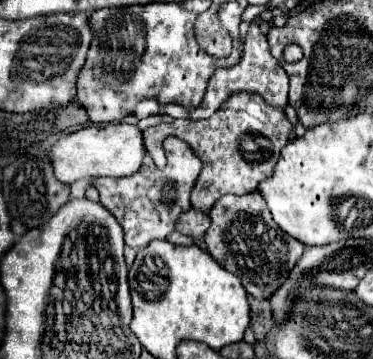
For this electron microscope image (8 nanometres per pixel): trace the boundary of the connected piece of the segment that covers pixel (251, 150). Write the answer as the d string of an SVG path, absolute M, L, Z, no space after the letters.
M230 94L222 108L218 108L212 118L190 122L190 120L174 120L162 122L154 128L144 130L144 144L148 154L158 160L158 150L162 140L168 136L176 136L192 146L192 150L202 158L202 172L192 190L192 206L200 212L210 212L212 204L224 194L244 196L256 190L256 186L266 180L274 164L278 162L282 146L288 142L292 124L284 110L268 106L258 98L258 94Z

